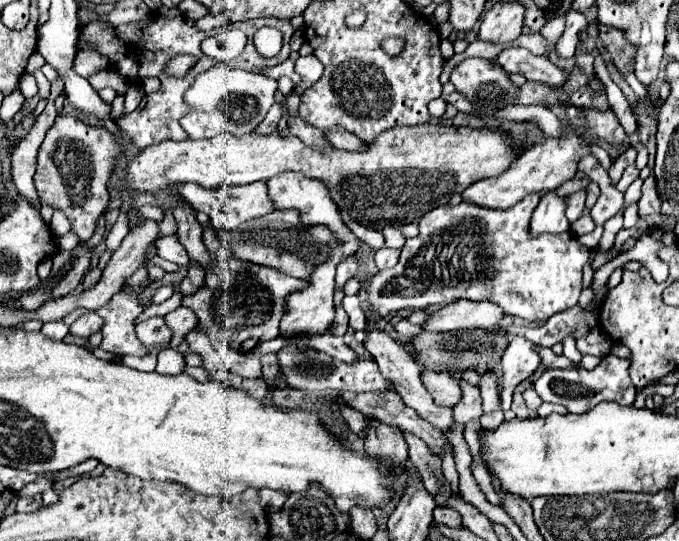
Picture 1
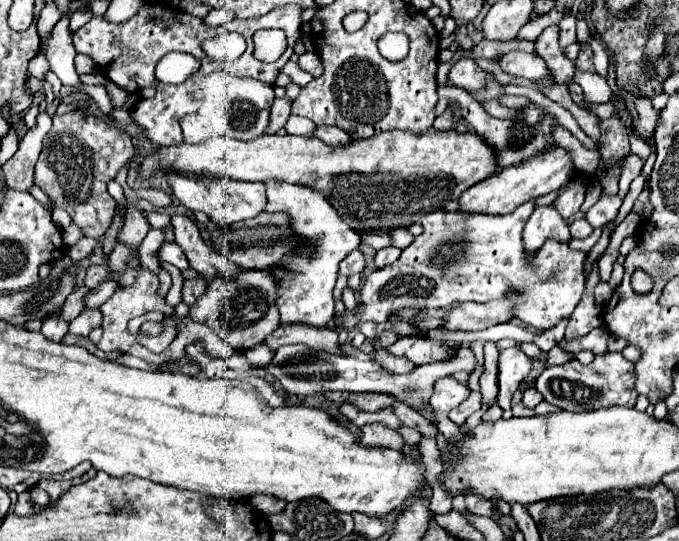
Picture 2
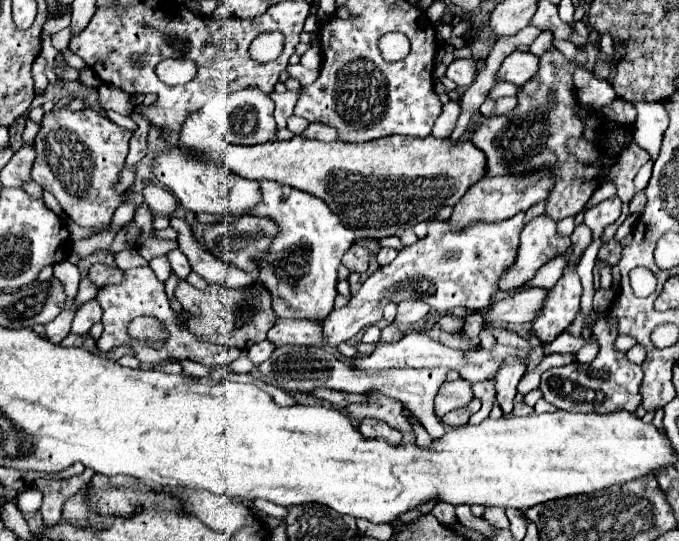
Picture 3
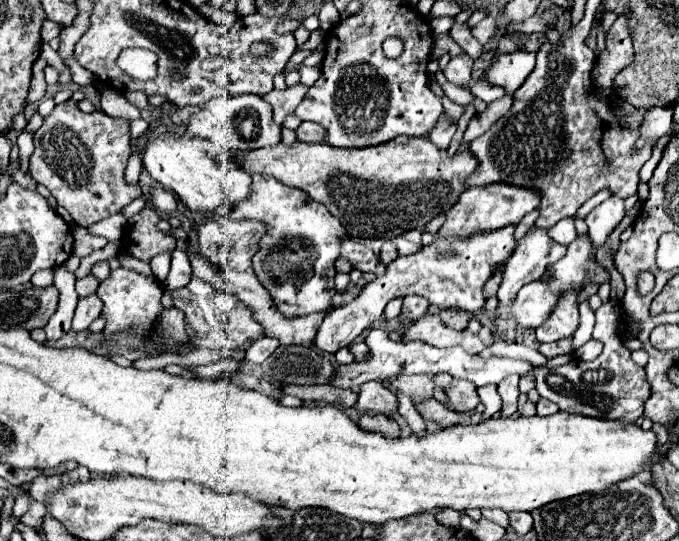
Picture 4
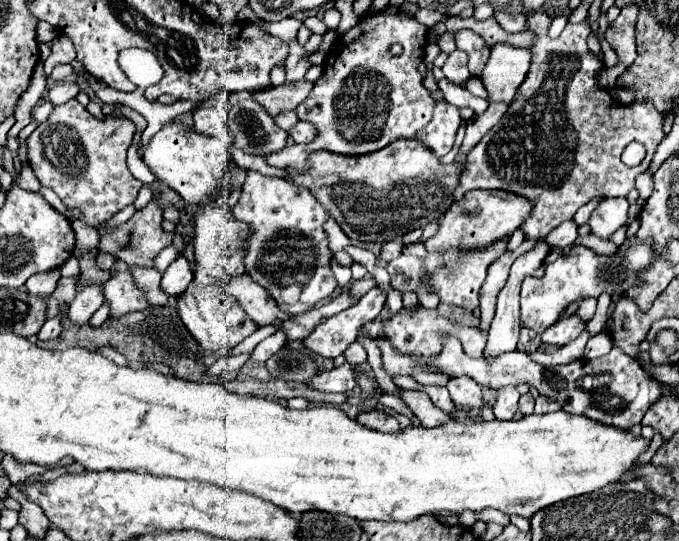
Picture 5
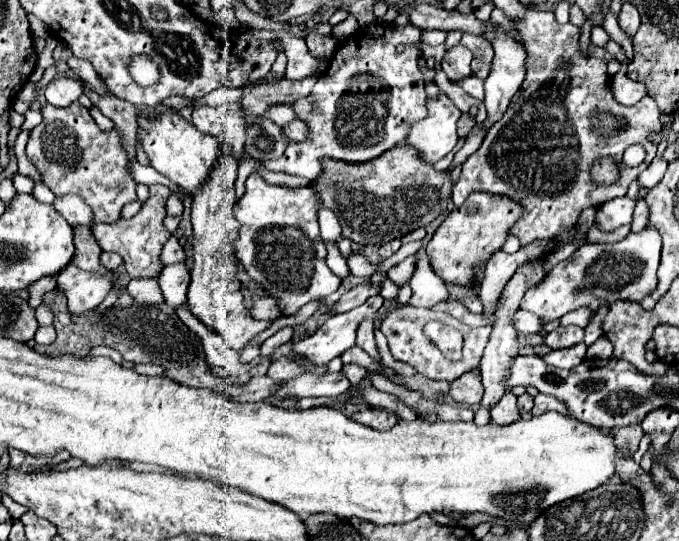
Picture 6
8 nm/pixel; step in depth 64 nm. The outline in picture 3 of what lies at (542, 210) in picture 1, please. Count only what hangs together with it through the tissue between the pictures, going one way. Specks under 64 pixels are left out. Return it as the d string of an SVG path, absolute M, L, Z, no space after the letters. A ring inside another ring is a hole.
M546 214L532 218L522 234L520 234L520 248L516 256L516 264L506 272L504 280L500 282L500 290L514 290L528 280L534 278L536 270L546 264L552 256L560 256L570 246L568 236L560 236L556 232L558 222Z

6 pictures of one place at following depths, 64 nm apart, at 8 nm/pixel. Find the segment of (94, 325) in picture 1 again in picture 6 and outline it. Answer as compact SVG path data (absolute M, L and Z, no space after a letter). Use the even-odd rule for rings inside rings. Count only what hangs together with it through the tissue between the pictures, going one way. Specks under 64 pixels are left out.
M70 262L58 276L58 286L66 290L68 310L72 316L84 316L86 312L96 310L96 306L108 296L112 288L112 280L116 274L100 276L80 270L74 262Z

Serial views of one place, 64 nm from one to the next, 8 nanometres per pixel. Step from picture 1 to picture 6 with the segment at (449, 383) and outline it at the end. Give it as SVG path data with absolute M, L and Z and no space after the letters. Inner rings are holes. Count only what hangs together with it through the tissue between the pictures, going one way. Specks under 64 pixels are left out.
M462 374L460 378L450 382L450 396L462 404L462 406L474 406L480 404L484 394L484 388L480 384L480 376L476 374Z

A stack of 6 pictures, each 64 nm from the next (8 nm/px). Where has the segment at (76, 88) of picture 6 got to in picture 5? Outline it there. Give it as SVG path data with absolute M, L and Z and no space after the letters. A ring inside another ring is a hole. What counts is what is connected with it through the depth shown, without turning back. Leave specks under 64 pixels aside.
M58 82L48 90L48 100L52 100L56 106L58 104L66 104L68 100L72 100L78 94L78 86L74 82Z

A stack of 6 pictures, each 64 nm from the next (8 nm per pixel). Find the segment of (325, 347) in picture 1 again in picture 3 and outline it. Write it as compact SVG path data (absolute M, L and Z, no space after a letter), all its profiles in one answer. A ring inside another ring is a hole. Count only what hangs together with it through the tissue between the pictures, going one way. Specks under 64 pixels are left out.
M278 320L274 328L268 331L267 339L276 346L328 346L324 344L322 324L312 324L312 320Z

